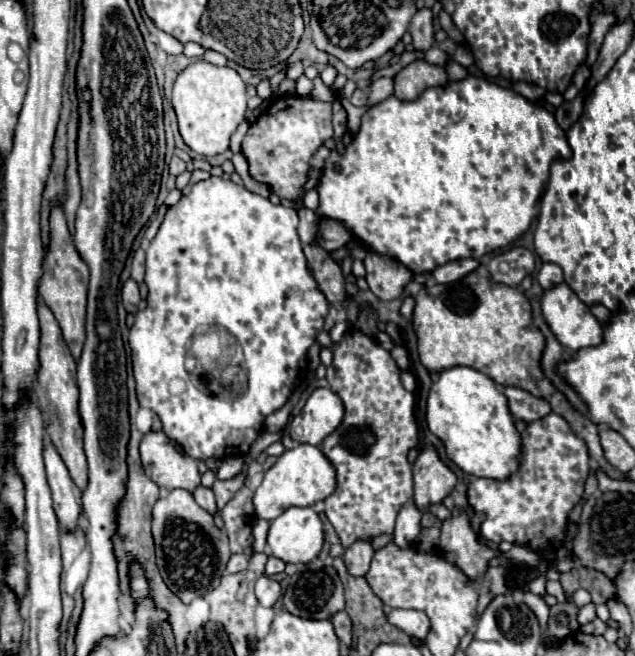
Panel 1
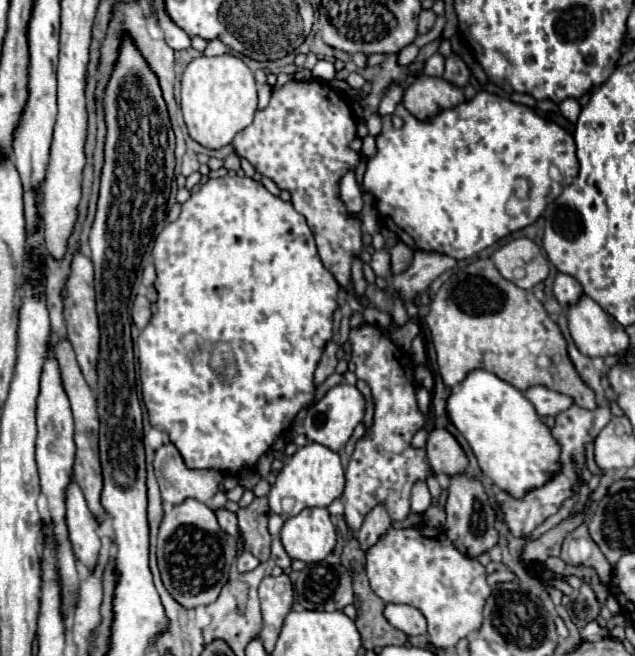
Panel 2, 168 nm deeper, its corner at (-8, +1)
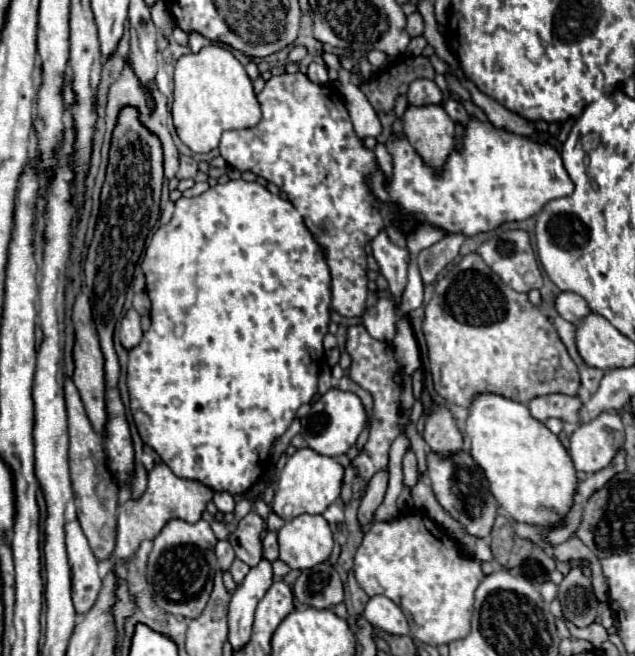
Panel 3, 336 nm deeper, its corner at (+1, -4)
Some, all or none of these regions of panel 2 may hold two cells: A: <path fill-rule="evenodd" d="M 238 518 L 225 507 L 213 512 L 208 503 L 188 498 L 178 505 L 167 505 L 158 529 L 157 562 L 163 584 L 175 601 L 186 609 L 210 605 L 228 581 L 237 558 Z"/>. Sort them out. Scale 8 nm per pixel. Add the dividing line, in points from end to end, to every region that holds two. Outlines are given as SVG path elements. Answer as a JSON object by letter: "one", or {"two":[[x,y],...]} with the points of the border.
{"A":{"two":[[214,511],[220,528],[224,532],[236,536]]}}

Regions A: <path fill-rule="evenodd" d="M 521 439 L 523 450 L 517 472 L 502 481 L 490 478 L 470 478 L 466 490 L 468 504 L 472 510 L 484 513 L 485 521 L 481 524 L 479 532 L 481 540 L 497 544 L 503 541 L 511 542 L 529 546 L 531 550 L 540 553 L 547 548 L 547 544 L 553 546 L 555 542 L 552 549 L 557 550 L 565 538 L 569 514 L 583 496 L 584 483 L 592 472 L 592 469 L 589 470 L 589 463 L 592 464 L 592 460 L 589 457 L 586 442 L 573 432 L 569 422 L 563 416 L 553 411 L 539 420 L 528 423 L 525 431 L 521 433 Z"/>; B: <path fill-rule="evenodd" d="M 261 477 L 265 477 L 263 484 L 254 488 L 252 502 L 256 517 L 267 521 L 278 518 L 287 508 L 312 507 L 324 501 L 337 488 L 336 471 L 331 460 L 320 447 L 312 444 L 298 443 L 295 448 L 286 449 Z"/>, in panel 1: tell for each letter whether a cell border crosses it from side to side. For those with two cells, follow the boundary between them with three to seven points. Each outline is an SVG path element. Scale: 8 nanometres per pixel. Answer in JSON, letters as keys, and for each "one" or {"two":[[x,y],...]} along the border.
{"A":"one","B":"one"}

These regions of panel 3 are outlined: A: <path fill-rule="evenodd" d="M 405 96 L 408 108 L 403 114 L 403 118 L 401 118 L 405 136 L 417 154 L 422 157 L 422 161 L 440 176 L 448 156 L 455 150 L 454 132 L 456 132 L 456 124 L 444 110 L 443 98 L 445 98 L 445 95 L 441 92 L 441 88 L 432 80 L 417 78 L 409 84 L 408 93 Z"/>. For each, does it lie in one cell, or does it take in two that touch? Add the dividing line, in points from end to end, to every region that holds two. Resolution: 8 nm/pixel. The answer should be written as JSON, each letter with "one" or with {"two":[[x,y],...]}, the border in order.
{"A":{"two":[[442,105],[410,105],[408,107]]}}

